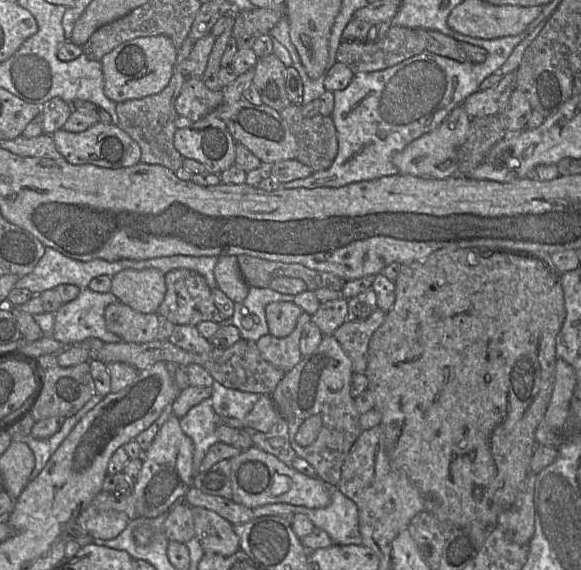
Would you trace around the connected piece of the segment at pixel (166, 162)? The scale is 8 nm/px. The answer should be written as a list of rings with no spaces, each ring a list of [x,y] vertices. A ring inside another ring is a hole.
[[[187,37],[182,46],[177,49],[177,58],[173,67],[173,74],[168,85],[158,94],[142,99],[126,100],[116,104],[118,117],[117,127],[129,135],[140,147],[140,162],[161,165],[173,172],[181,168],[184,157],[174,147],[174,135],[177,130],[174,120],[178,117],[175,103],[180,95],[186,78],[180,73],[179,65],[189,58],[193,41]]]

